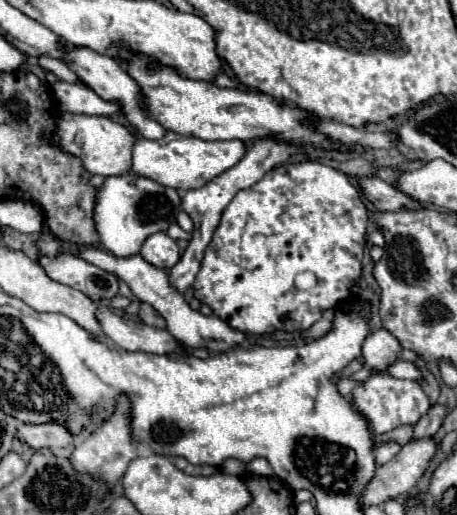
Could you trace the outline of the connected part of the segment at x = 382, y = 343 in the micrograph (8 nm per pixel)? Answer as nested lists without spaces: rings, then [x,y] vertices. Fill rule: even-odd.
[[[388,329],[372,331],[366,337],[364,347],[362,347],[364,365],[352,377],[356,381],[366,381],[374,373],[386,373],[386,369],[394,365],[394,361],[400,359],[402,349],[404,349],[402,343]]]

